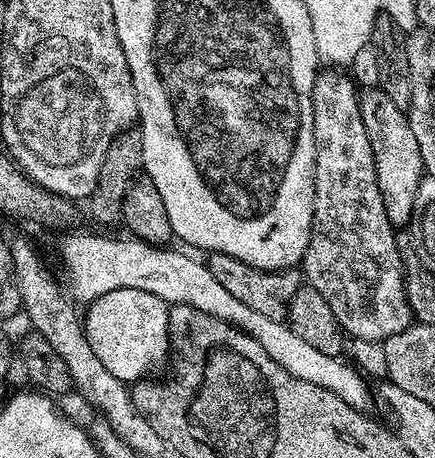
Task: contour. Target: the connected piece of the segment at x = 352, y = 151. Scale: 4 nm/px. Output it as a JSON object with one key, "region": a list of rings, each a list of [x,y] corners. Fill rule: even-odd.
{"region":[[[327,68],[316,77],[313,88],[313,128],[315,129],[315,222],[311,226],[311,243],[307,245],[307,251],[301,263],[301,269],[306,281],[314,290],[321,292],[333,308],[333,316],[337,316],[340,326],[352,339],[382,343],[389,336],[397,336],[397,332],[405,332],[413,324],[411,305],[407,303],[407,293],[403,283],[404,268],[403,256],[401,253],[401,242],[395,239],[396,227],[392,226],[389,216],[385,212],[385,200],[381,198],[381,188],[377,184],[377,168],[375,167],[375,153],[369,144],[369,132],[365,132],[365,120],[361,118],[361,108],[359,107],[360,91],[355,90],[355,86],[346,78],[339,74],[338,69]]]}

